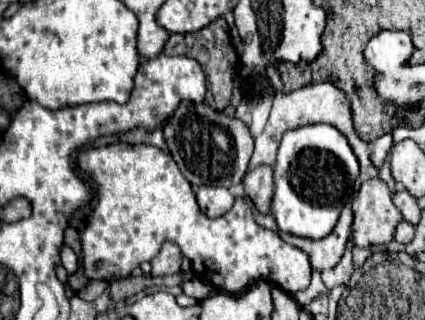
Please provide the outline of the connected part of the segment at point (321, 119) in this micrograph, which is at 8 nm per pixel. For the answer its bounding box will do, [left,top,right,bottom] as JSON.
[250,81,380,192]

